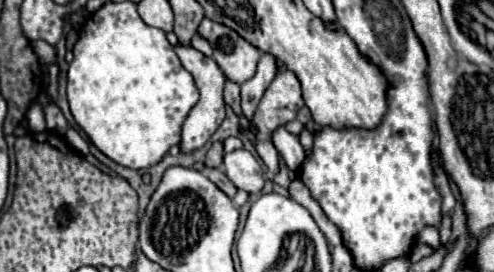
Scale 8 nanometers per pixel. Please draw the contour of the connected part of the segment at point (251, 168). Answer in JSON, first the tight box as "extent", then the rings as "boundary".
{"extent":[224,150,264,192],"boundary":[[[234,150],[230,154],[224,154],[224,172],[240,190],[260,192],[264,186],[264,172],[248,150]]]}

